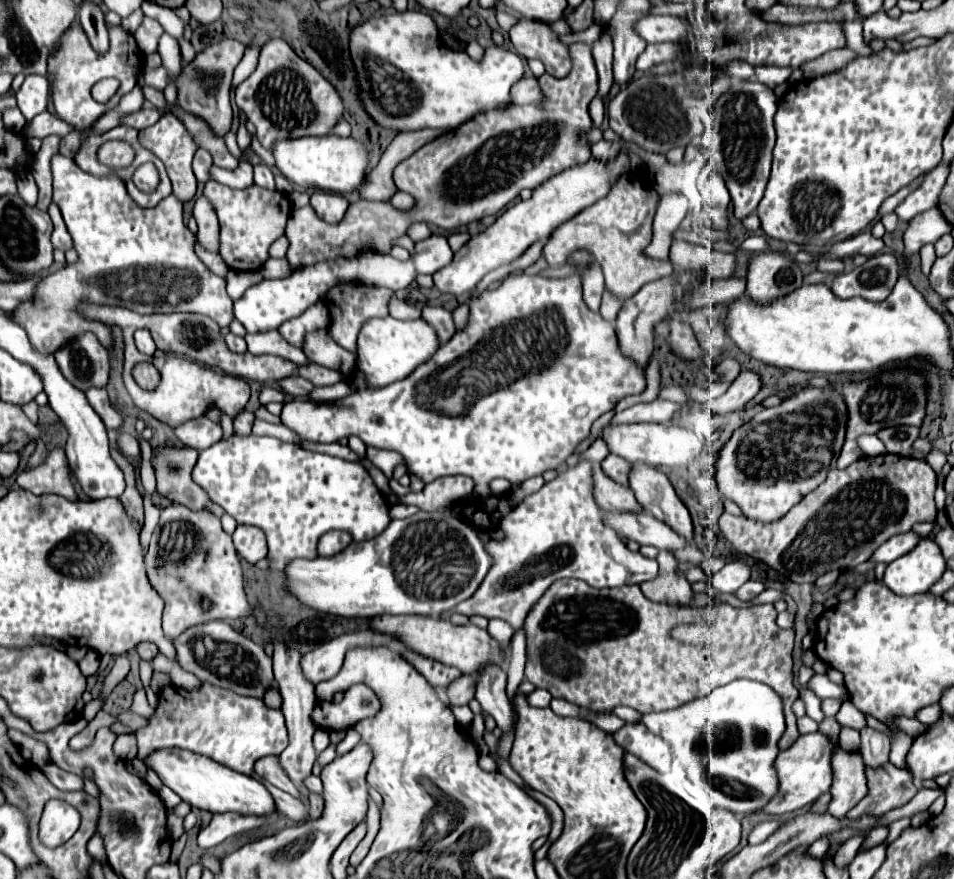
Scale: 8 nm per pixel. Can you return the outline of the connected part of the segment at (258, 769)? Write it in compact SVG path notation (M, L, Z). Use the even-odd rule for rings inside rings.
M268 756L268 758L260 758L256 764L254 764L254 774L264 778L266 782L270 782L272 786L292 794L292 796L298 796L298 788L292 784L292 780L286 776L286 772L280 768L278 764L278 756Z

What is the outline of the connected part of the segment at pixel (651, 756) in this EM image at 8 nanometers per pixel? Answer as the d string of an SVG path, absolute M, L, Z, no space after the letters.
M628 724L614 734L614 742L628 752L634 752L658 772L670 770L672 752L670 744L660 736L654 736L644 724Z

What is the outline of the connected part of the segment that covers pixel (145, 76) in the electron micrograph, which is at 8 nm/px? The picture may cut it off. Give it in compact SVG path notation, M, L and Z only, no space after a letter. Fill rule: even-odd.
M224 38L216 44L210 44L202 52L198 52L192 62L182 62L180 74L176 74L176 76L170 76L166 72L166 68L162 68L162 66L144 68L144 72L140 74L140 84L148 84L148 86L154 86L156 90L164 90L166 84L172 82L178 92L176 106L196 118L202 118L210 126L214 136L224 138L230 132L230 124L232 124L232 106L230 106L232 74L244 56L244 48L246 46L240 40Z

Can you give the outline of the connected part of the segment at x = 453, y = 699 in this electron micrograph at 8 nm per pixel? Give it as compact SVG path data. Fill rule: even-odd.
M462 674L448 686L448 700L454 706L468 704L476 694L476 678L472 674Z

